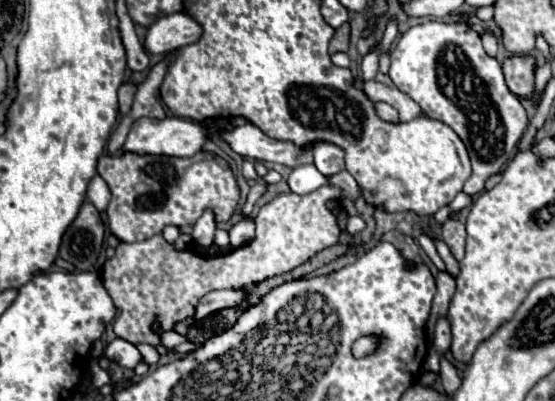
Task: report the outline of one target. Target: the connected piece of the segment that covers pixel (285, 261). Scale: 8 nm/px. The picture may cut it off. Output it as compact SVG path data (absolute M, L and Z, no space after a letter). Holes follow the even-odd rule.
M348 171L332 175L328 185L322 185L308 195L280 193L258 211L254 219L258 221L256 237L226 255L202 257L192 249L176 249L162 233L140 243L120 243L114 257L108 259L102 269L102 283L120 309L120 315L114 321L114 333L134 345L148 343L158 347L158 331L172 331L176 323L192 317L198 301L206 293L216 289L246 289L306 263L318 251L338 243L340 229L326 203L344 197L352 201L360 197L360 187ZM154 323L160 325L158 331L154 329Z

